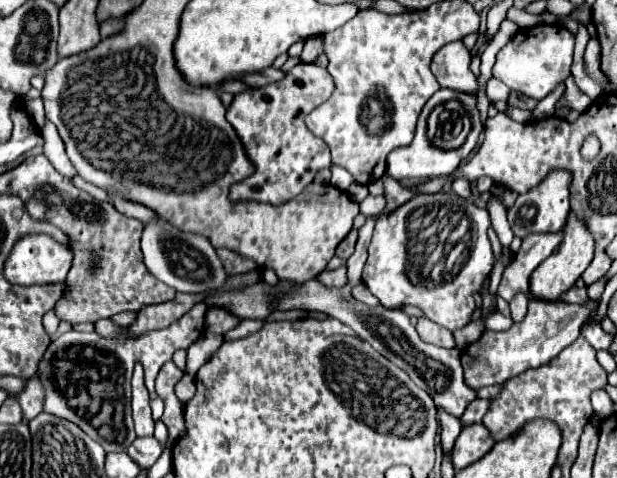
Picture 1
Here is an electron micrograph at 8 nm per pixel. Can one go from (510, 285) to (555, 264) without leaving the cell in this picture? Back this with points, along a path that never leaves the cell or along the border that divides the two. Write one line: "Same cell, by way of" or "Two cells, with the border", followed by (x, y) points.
Two cells, with the border (536, 299), (533, 292), (531, 292), (530, 279), (532, 273), (542, 264), (542, 261), (545, 261), (558, 248), (563, 237), (561, 232)

